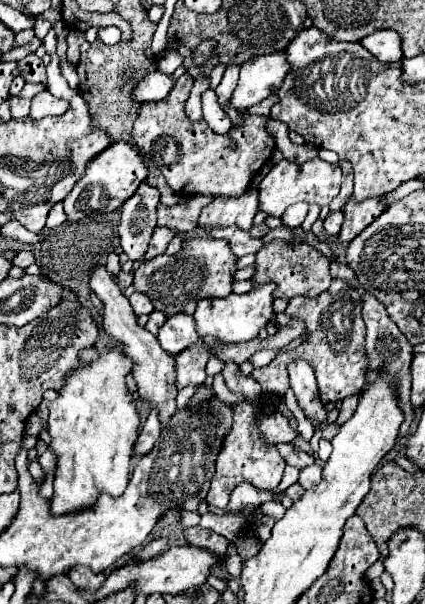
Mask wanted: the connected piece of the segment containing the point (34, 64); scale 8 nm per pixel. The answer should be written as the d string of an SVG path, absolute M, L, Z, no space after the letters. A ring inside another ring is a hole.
M30 53L28 57L20 59L18 61L18 75L26 81L26 83L46 83L46 69L44 69L44 63L38 55Z

